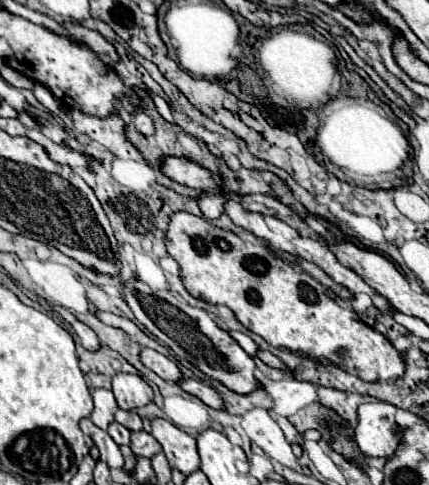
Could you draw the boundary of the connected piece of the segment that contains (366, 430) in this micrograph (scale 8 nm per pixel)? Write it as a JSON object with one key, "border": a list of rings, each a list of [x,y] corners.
{"border":[[[379,400],[359,406],[355,442],[365,456],[389,458],[395,452],[399,446],[395,412],[395,406]]]}

